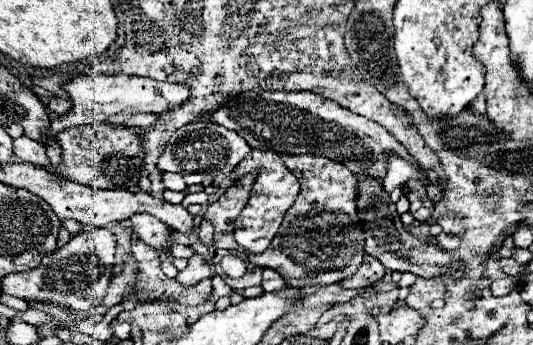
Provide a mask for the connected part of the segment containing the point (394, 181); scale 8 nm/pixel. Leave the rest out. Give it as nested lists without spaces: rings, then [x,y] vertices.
[[[389,155],[389,165],[387,165],[387,175],[381,179],[381,187],[391,193],[395,187],[401,187],[403,183],[407,183],[413,173],[417,173],[417,167],[407,163],[405,159],[397,157],[397,155]]]

